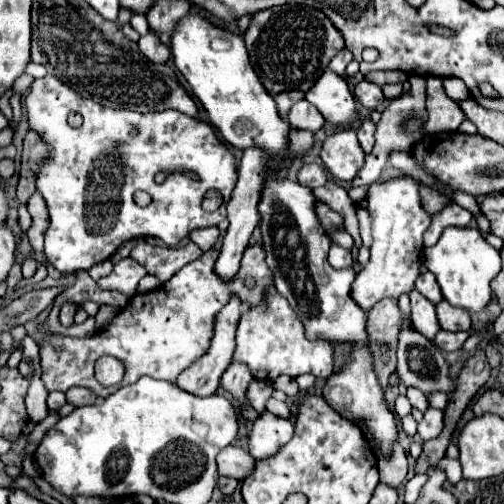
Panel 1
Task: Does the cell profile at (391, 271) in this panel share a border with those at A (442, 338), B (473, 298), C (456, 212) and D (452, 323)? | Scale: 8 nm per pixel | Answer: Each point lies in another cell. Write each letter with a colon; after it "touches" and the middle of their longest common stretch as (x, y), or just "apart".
A: apart
B: touches (421, 256)
C: touches (426, 230)
D: apart

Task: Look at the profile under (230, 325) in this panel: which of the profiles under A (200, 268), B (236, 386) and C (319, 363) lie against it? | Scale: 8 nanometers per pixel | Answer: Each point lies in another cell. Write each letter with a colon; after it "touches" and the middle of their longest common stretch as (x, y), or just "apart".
A: touches (180, 373)
B: touches (223, 372)
C: touches (235, 332)

